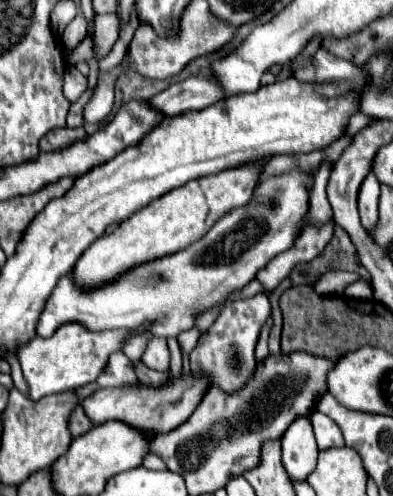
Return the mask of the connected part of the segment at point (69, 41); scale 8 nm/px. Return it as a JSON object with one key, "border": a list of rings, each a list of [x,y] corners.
{"border":[[[76,15],[70,23],[68,23],[68,27],[66,27],[66,31],[64,31],[64,35],[62,35],[62,43],[66,45],[66,47],[76,47],[84,37],[86,37],[86,27],[88,27],[88,23],[86,23],[86,19],[84,19],[84,15]]]}

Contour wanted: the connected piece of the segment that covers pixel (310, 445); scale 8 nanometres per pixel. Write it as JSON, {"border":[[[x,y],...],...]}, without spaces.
{"border":[[[296,417],[282,437],[282,461],[290,479],[306,479],[316,467],[318,445],[314,441],[310,417]]]}

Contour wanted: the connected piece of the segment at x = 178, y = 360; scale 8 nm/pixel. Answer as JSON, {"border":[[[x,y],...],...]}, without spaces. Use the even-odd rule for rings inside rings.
{"border":[[[174,345],[174,347],[170,349],[170,353],[172,353],[172,359],[170,359],[170,373],[172,373],[172,375],[180,375],[180,373],[182,373],[182,355],[180,355],[178,345]]]}

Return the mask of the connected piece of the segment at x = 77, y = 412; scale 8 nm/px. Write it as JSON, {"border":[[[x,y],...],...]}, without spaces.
{"border":[[[81,404],[76,405],[72,409],[68,425],[73,438],[83,435],[93,427],[92,422],[86,416]]]}

